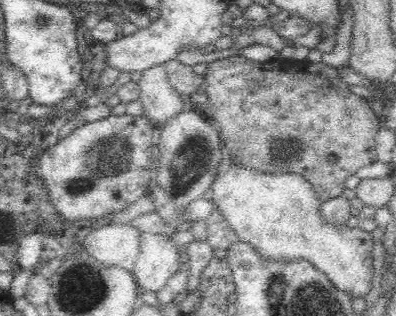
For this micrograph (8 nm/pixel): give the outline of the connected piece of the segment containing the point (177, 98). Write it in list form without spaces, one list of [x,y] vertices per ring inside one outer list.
[[[161,63],[149,65],[137,83],[141,87],[139,99],[143,101],[145,119],[157,133],[177,115],[191,109],[189,101],[171,85],[169,73]]]

